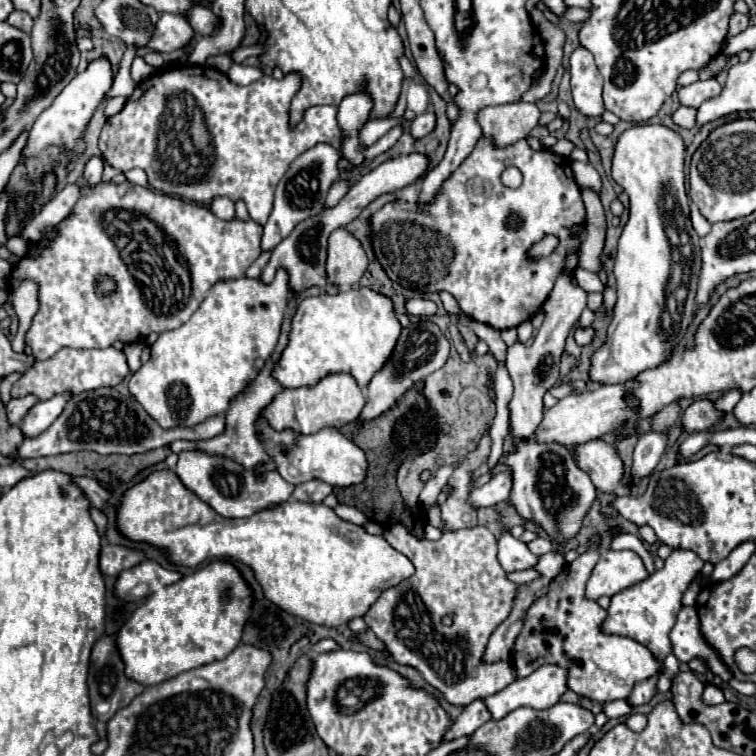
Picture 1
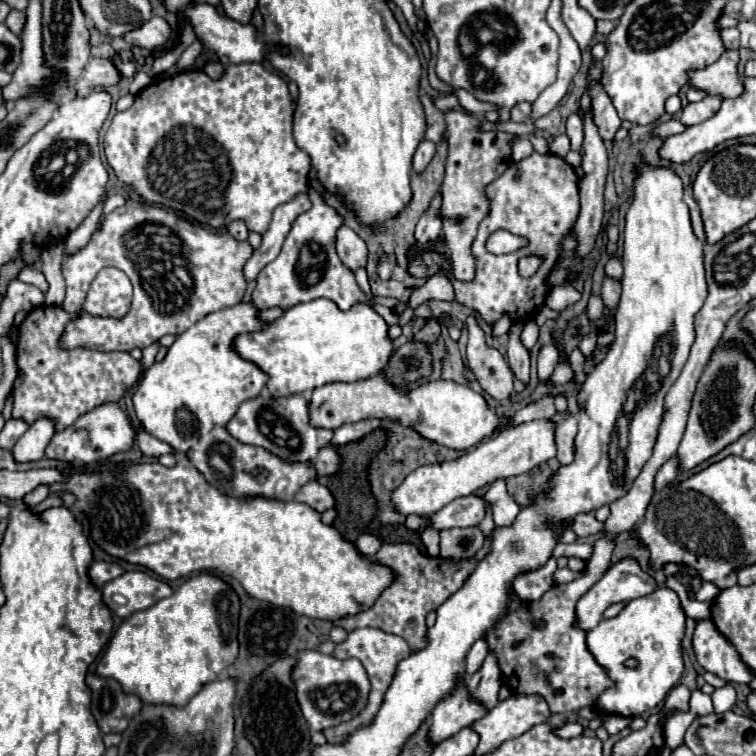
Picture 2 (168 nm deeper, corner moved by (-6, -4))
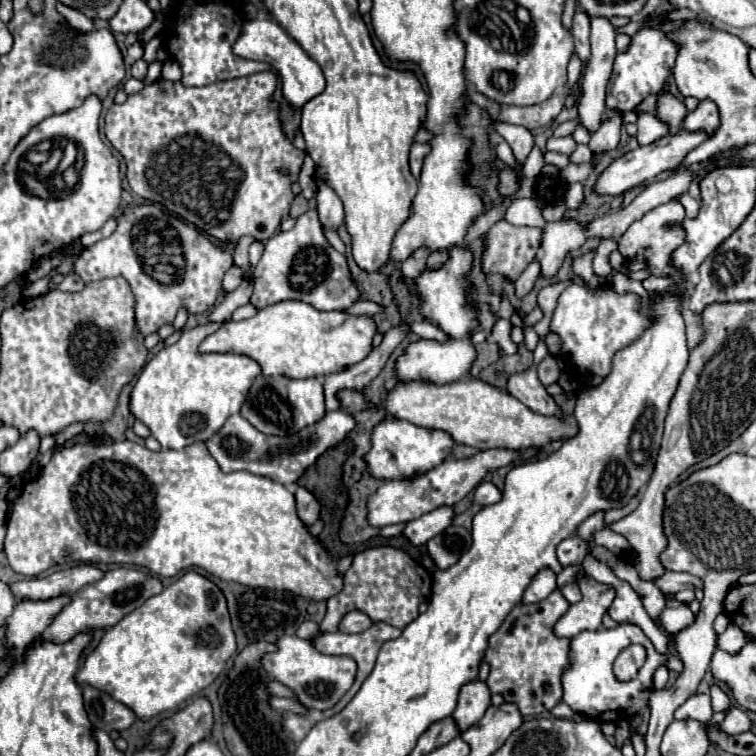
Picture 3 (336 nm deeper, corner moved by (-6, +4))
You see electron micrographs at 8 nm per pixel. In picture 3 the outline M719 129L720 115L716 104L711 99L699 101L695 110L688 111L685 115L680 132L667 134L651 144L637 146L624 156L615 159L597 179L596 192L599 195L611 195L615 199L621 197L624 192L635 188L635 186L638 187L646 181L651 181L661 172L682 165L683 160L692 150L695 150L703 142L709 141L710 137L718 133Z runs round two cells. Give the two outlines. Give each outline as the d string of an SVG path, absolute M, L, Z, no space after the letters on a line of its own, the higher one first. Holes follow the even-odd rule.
M701 100L698 102L695 110L688 111L682 123L682 129L710 136L718 133L720 129L720 115L713 100Z
M681 129L680 132L670 133L663 138L659 138L656 142L647 145L640 145L624 156L621 156L613 161L610 166L600 174L597 179L595 190L600 195L611 195L615 199L621 197L624 192L640 186L646 181L651 181L661 172L675 169L682 165L683 160L697 146L710 140L710 135L701 134L699 132L688 132Z

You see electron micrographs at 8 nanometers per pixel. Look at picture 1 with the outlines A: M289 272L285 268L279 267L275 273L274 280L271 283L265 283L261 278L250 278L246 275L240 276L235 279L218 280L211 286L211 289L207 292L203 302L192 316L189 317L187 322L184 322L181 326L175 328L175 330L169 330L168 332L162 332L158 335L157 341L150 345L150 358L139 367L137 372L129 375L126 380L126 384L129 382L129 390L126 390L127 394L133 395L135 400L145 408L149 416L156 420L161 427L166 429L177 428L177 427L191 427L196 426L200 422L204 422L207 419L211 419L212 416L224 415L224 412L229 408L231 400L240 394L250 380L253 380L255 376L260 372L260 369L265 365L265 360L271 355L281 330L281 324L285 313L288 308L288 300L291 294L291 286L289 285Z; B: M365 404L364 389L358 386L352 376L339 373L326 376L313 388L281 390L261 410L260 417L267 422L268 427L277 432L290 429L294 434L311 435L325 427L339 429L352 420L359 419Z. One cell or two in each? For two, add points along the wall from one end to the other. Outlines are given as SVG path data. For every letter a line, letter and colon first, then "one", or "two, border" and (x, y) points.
A: one
B: one

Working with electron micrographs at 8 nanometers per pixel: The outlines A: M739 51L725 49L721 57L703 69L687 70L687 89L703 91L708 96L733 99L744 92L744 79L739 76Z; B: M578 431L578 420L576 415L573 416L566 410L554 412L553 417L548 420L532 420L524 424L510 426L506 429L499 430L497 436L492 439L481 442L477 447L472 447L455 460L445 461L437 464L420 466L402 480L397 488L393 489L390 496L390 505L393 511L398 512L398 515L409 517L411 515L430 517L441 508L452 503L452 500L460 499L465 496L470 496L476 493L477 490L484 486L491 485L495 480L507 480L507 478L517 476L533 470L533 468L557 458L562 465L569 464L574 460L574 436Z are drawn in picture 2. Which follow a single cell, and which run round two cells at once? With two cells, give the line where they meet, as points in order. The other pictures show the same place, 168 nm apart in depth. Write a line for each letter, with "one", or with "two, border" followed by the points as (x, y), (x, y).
A: one
B: two, border (549, 419), (553, 427), (553, 444), (556, 457)

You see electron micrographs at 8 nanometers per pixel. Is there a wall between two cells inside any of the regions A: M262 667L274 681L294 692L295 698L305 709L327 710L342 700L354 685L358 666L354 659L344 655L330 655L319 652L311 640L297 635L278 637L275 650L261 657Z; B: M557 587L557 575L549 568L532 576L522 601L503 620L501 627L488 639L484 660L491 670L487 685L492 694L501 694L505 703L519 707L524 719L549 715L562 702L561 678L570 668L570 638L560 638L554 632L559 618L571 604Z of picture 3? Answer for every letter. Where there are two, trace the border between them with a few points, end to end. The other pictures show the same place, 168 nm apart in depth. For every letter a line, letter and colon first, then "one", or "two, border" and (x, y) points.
A: one
B: two, border (555, 586), (539, 601), (534, 603), (521, 601)

